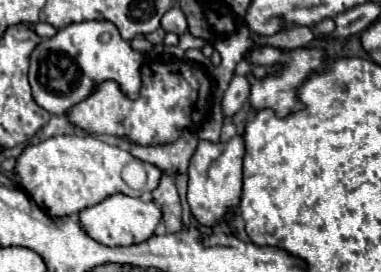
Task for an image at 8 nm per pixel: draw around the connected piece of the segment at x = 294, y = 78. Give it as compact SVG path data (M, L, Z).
M256 48L252 50L252 56L250 56L250 62L252 64L266 64L266 66L272 66L276 62L282 62L286 64L286 68L276 74L276 76L268 76L264 80L256 80L252 76L250 78L250 84L252 84L252 90L250 90L250 102L256 110L262 110L262 108L272 108L276 110L278 116L286 116L288 112L294 112L294 110L300 110L302 104L298 102L296 98L296 90L300 88L300 84L310 76L310 72L318 70L322 66L322 50L290 50L288 54L284 54L282 50L276 50L276 48Z

